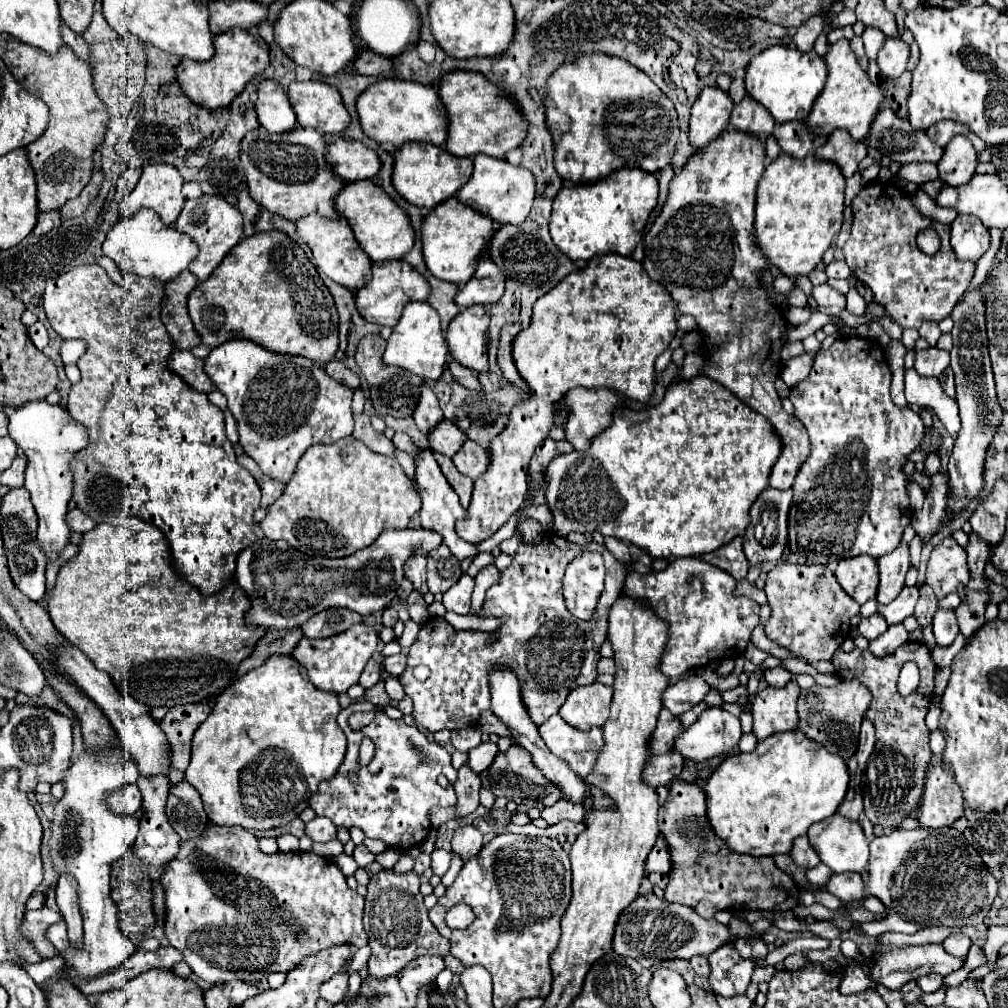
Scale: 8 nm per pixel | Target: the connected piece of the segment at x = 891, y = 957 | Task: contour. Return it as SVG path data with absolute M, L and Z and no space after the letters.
M876 937L872 939L872 963L868 965L868 977L876 983L882 985L886 989L900 989L904 983L908 981L916 981L918 977L930 975L930 973L938 973L942 977L950 975L952 971L958 971L964 961L956 959L952 955L948 955L944 951L942 945L938 943L926 943L926 945L904 945L904 947L896 947L896 945L882 945Z

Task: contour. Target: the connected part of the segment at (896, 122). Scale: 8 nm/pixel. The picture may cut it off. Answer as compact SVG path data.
M882 103L874 127L870 127L868 147L882 149L892 161L912 163L912 161L932 161L938 163L944 149L938 147L924 131L912 129L908 121L900 119L888 105Z

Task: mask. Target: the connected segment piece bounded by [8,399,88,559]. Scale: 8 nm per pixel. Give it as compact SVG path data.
M40 399L14 409L10 413L8 431L28 457L24 487L30 491L34 509L38 513L38 543L50 559L56 559L58 553L68 545L70 537L70 527L66 525L66 505L72 497L70 463L74 455L88 443L86 427L72 419L72 415L60 405L50 405L46 399Z

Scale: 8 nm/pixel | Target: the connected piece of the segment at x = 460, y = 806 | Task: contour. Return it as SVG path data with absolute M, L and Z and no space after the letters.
M462 765L458 769L458 779L456 779L456 795L458 795L458 803L456 803L456 815L458 817L466 817L470 813L476 811L476 807L480 805L480 777L468 767Z

